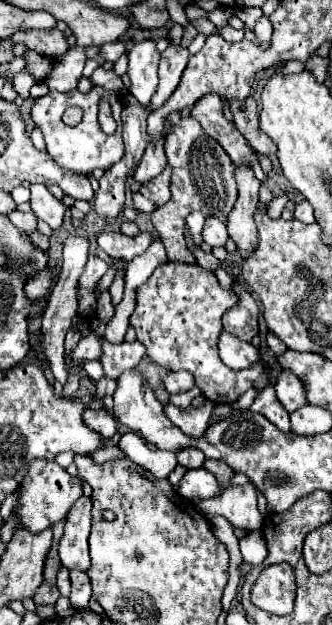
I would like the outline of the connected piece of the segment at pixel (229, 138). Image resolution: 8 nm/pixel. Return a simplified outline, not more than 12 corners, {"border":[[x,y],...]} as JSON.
{"border":[[206,94],[190,114],[234,164],[250,164],[266,180],[256,152],[222,114],[218,94]]}

